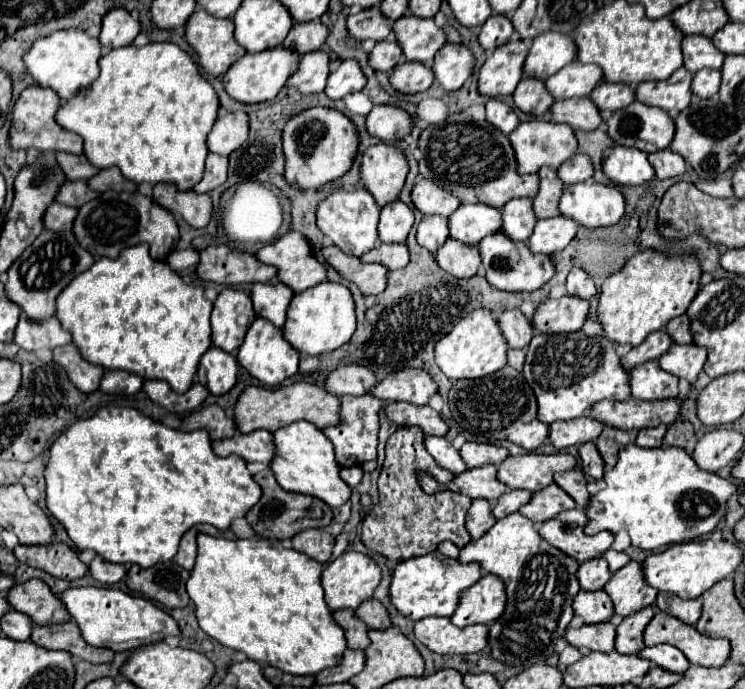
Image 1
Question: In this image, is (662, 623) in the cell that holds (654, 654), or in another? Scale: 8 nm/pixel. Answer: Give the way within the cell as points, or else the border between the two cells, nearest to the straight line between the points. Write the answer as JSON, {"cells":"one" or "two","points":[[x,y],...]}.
{"cells":"two","points":[[645,646],[653,647],[662,643],[674,645],[674,647],[678,647],[684,653],[691,664]]}

